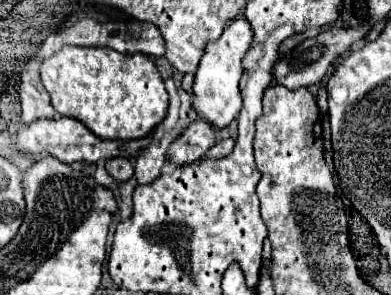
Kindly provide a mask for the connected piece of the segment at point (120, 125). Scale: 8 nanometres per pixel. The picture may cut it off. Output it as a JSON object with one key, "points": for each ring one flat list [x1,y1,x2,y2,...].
{"points":[[62,47,42,63,42,83,62,117,82,121,100,139,140,139,150,135,168,113,168,91,156,65,142,53,124,55,112,49]]}

